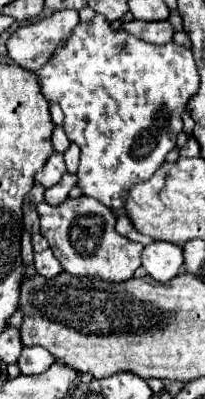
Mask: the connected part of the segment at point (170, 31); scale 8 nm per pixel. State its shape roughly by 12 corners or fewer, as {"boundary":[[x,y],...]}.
{"boundary":[[129,21],[123,29],[153,45],[165,45],[175,29],[169,21]]}

